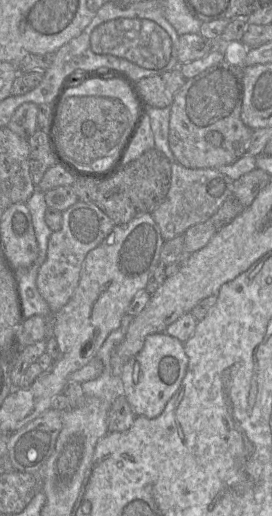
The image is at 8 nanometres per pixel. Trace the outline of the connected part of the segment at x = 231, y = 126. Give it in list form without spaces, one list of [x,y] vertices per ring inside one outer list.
[[[226,60],[206,69],[197,76],[187,79],[176,93],[170,106],[169,146],[176,162],[190,169],[217,169],[229,165],[247,154],[253,130],[241,119],[243,100],[244,66],[236,66]]]

